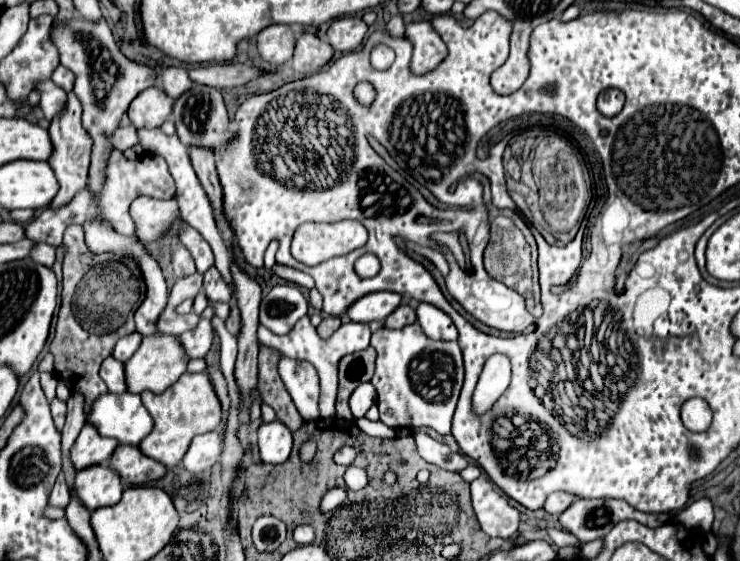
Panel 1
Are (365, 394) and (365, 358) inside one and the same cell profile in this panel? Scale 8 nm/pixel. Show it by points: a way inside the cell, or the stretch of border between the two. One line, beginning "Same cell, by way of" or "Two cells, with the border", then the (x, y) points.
Two cells, with the border (355, 418), (349, 406), (350, 397), (358, 385), (370, 382)

